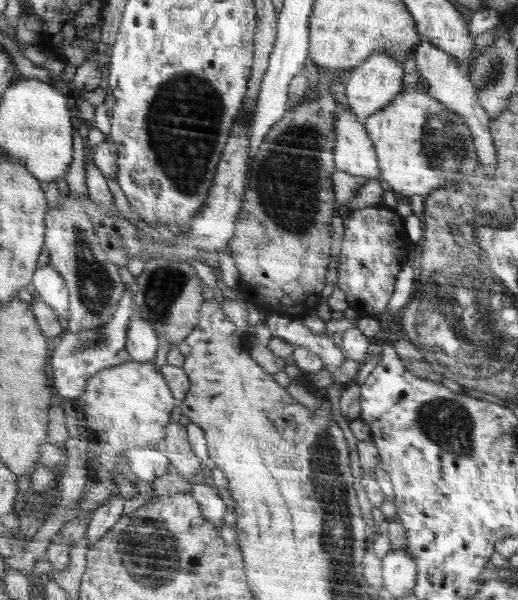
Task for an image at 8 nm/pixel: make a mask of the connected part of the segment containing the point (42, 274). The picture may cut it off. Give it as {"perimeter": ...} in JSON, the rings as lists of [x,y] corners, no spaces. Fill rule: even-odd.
{"perimeter":[[[50,264],[37,269],[36,276],[33,277],[32,291],[48,304],[64,322],[67,320],[69,312],[69,295],[65,281],[60,277]]]}

